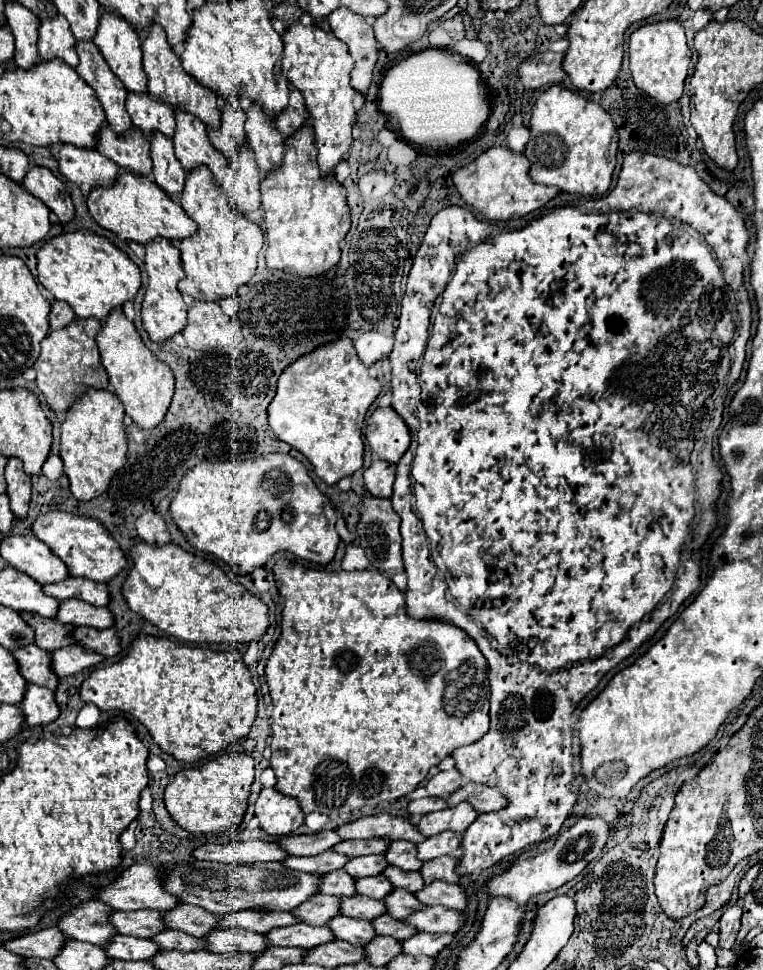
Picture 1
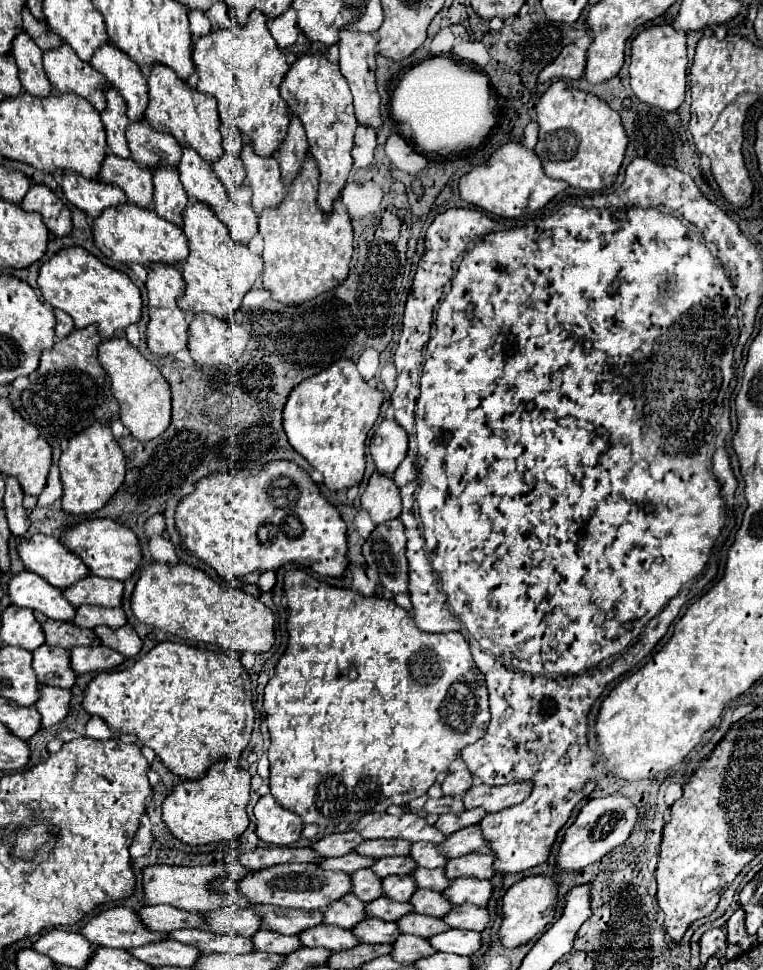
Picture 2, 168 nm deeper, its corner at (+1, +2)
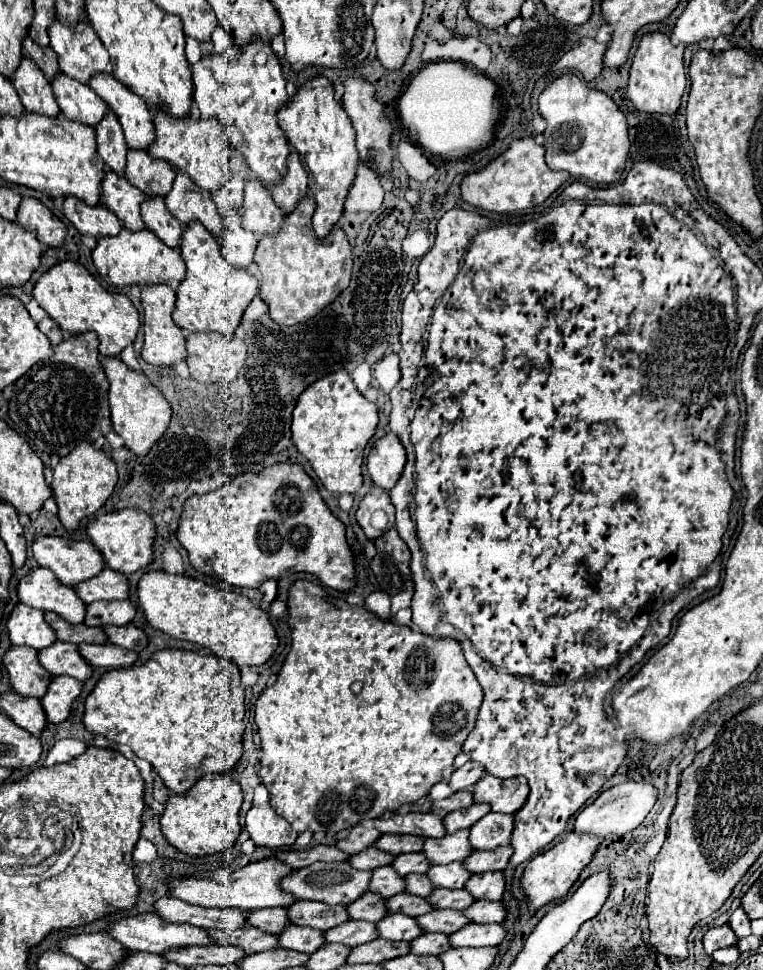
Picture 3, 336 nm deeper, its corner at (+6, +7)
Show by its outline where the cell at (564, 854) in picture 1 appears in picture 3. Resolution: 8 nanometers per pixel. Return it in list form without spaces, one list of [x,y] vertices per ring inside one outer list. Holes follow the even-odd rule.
[[[621,783],[611,789],[605,789],[593,803],[589,803],[575,819],[575,831],[579,835],[587,833],[597,839],[607,839],[609,835],[625,835],[641,825],[651,807],[655,805],[657,789],[651,783]]]

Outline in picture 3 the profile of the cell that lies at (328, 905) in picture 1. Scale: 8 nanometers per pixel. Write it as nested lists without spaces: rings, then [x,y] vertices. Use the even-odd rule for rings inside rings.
[[[365,893],[347,905],[347,913],[349,919],[361,919],[361,921],[383,919],[387,915],[385,899],[381,899],[381,895],[377,893]]]

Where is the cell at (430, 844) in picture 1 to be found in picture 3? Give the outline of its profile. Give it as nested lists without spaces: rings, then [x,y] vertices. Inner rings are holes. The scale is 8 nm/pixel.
[[[491,811],[469,829],[469,843],[473,849],[493,849],[499,845],[509,845],[511,831],[513,815]]]

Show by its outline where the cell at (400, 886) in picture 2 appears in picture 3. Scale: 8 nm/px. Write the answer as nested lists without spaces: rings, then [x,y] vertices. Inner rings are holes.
[[[405,875],[403,879],[405,879],[405,893],[427,897],[429,891],[433,891],[433,885],[429,885],[427,875]]]

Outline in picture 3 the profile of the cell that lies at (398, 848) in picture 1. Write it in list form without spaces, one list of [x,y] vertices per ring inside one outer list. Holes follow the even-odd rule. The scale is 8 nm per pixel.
[[[461,829],[453,835],[445,835],[441,839],[425,839],[423,855],[433,865],[443,865],[451,861],[463,861],[467,855],[471,855],[471,847],[467,841],[467,829]]]

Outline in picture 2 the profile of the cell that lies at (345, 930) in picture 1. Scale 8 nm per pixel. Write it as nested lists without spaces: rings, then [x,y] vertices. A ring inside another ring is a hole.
[[[366,918],[352,930],[360,942],[366,944],[394,944],[394,940],[400,936],[396,922],[386,922],[378,918]]]

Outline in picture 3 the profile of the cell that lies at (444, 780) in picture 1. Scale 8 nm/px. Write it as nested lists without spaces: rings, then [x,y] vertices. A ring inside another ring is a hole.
[[[467,761],[463,767],[455,769],[449,777],[449,787],[453,791],[461,791],[461,789],[471,789],[473,783],[477,783],[477,779],[481,779],[483,775],[483,767],[479,763],[473,763],[473,761]]]

